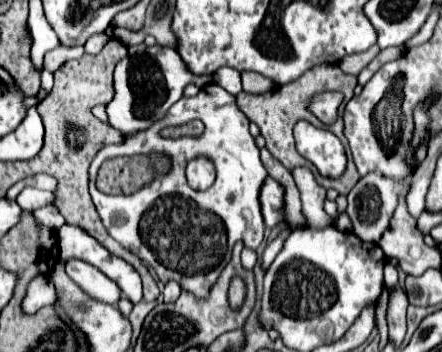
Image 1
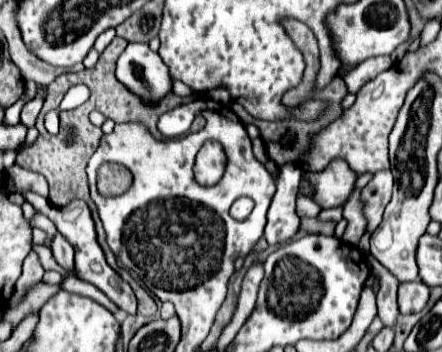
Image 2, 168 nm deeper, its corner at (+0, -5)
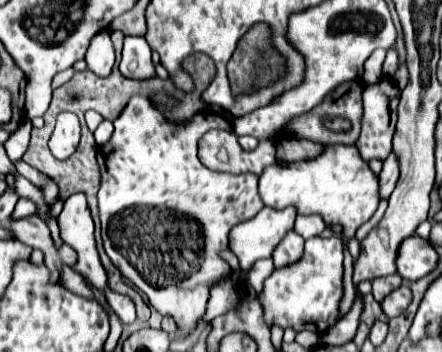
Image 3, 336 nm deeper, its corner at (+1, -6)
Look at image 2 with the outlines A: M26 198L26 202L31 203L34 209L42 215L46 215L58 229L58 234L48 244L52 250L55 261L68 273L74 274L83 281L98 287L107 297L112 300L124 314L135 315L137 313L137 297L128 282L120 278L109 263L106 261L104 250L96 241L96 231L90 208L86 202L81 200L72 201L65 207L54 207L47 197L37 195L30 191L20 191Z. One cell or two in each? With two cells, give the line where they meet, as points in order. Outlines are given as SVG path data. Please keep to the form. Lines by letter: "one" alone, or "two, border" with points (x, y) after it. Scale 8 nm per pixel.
A: two, border (58, 233), (73, 249), (76, 270), (74, 274)

